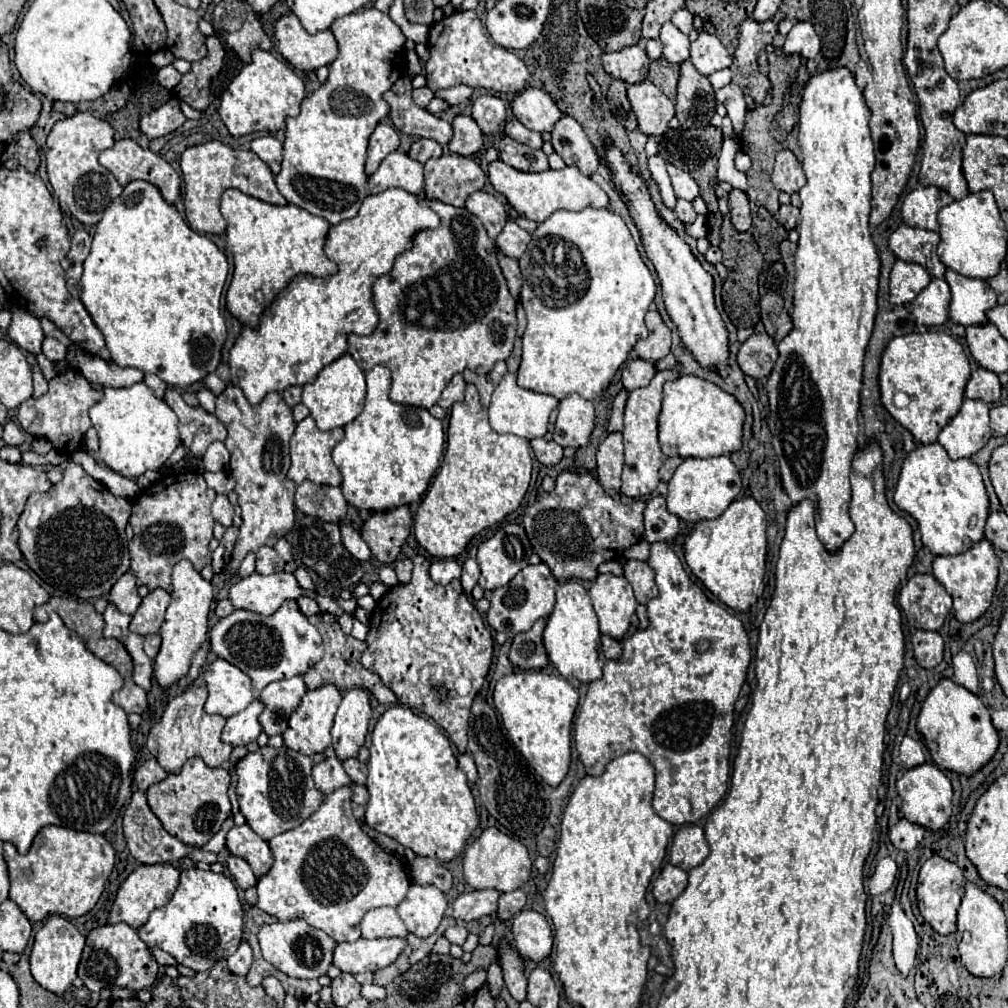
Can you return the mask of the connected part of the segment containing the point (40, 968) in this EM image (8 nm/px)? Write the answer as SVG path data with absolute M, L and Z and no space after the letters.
M60 915L48 917L46 923L36 933L34 947L30 953L30 969L32 969L34 981L38 985L42 985L44 989L48 989L56 995L62 995L76 979L76 969L78 969L84 945L86 945L84 935L68 919L64 919Z

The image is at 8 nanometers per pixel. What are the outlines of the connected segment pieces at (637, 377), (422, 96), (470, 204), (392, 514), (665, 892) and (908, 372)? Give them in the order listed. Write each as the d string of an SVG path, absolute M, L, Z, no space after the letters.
M632 359L622 369L622 385L626 391L634 391L638 387L646 387L654 377L656 367L644 359Z
M422 87L422 89L414 89L412 97L414 97L414 101L416 101L420 107L426 107L426 105L428 105L428 103L434 99L434 91L430 91L428 87Z
M476 191L474 195L470 195L470 199L466 201L466 209L482 221L490 239L496 239L508 221L504 205L494 195L484 191Z
M406 505L388 511L372 511L360 527L360 535L372 555L384 565L394 563L410 531L412 515Z
M666 865L652 883L652 895L658 903L672 903L686 889L688 875L674 865Z
M908 333L894 337L880 359L880 397L888 413L920 443L934 443L940 429L958 413L971 366L962 345L946 333Z

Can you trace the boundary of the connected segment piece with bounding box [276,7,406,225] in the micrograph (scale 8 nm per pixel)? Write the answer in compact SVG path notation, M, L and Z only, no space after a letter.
M374 7L354 11L336 19L330 27L334 33L340 55L328 67L330 75L326 83L310 97L302 101L300 115L286 119L286 139L284 139L284 161L282 169L276 175L276 187L286 197L288 203L306 209L312 215L326 219L330 225L336 225L344 219L350 219L358 213L364 197L366 197L366 147L368 137L382 123L388 113L390 105L384 101L384 93L404 75L404 33L402 29L386 15Z

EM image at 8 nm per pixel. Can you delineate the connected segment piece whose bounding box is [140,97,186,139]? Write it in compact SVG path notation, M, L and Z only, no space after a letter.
M170 99L166 105L162 105L160 109L152 111L150 115L140 119L140 131L148 137L148 139L156 139L162 135L172 133L174 129L178 129L182 123L186 121L184 113L180 111L178 99Z

